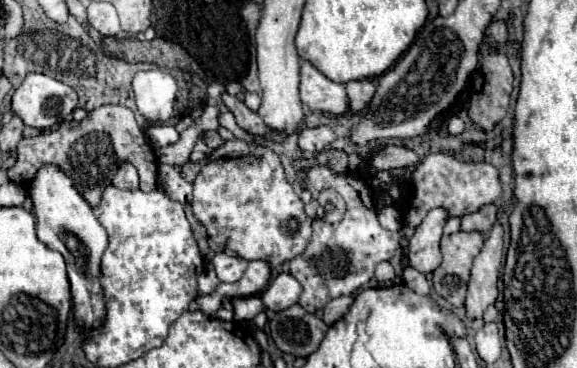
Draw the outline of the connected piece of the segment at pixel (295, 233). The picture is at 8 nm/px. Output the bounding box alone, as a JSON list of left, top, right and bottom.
[191,139,311,267]

